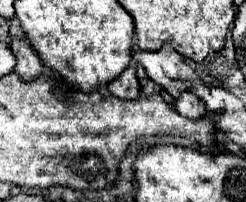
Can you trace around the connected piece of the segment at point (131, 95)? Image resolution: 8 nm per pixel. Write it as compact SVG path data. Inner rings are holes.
M128 66L116 80L108 82L108 92L116 98L122 98L122 100L136 100L140 96L136 68Z

